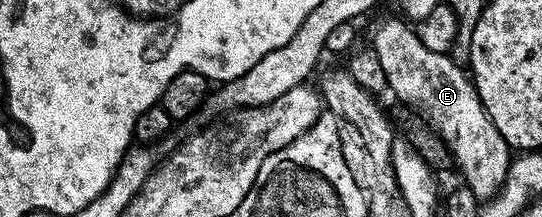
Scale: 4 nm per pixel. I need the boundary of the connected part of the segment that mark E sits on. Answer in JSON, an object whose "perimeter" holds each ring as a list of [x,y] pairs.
{"perimeter":[[[400,16],[385,17],[376,27],[373,33],[371,47],[382,64],[383,72],[386,73],[386,88],[401,101],[400,104],[408,108],[418,109],[426,121],[436,130],[437,134],[444,139],[450,153],[454,157],[454,164],[463,175],[462,180],[471,191],[474,191],[480,201],[489,200],[501,189],[513,158],[510,145],[503,139],[494,121],[486,113],[485,105],[477,93],[476,85],[473,84],[466,70],[454,63],[452,58],[441,52],[428,50],[423,46],[416,30]]]}

